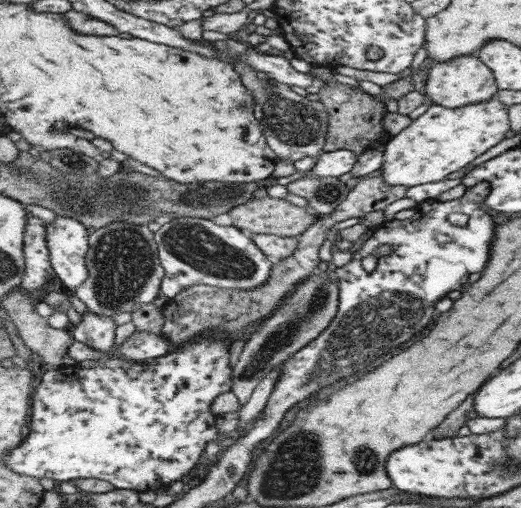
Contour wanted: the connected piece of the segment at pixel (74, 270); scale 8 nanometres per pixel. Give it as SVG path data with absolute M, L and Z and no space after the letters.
M57 215L55 221L47 226L47 245L51 249L51 263L57 277L64 287L74 293L90 276L86 259L90 251L89 230L82 221L75 220L74 217Z

